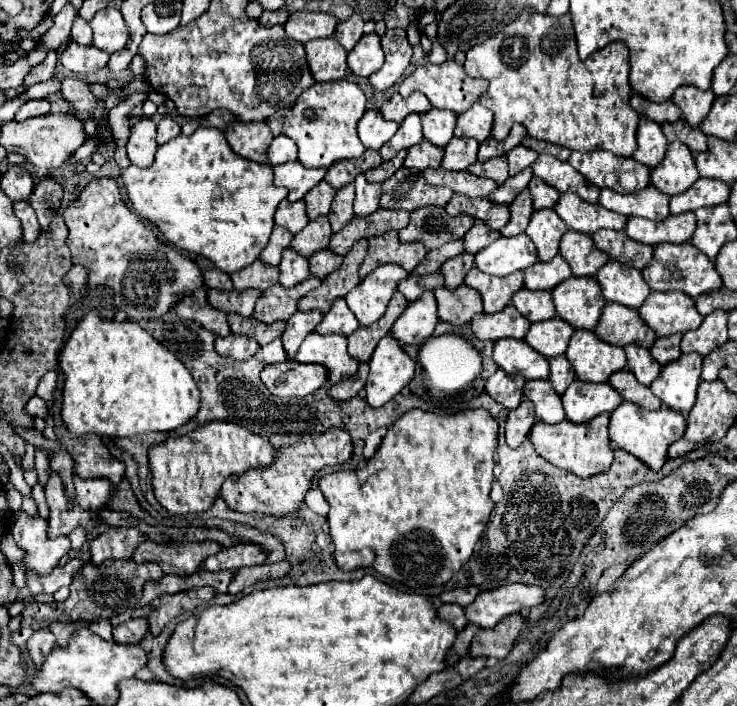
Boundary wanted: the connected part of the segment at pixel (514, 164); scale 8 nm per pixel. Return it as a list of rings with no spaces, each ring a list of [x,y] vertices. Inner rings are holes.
[[[520,144],[520,146],[512,148],[512,150],[506,154],[506,158],[508,158],[508,164],[510,164],[510,176],[514,176],[516,172],[528,168],[528,166],[538,158],[538,154],[536,154],[534,150],[530,150],[530,148],[526,148],[526,146]]]

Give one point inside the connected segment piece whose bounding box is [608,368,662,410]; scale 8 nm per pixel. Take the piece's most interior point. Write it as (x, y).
(625, 382)

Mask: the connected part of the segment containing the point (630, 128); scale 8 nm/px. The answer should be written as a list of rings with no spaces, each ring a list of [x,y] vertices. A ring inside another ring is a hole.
[[[526,8],[512,24],[508,24],[500,34],[490,36],[482,44],[476,44],[466,52],[464,68],[472,78],[486,78],[488,90],[480,96],[480,102],[492,110],[494,128],[492,136],[504,140],[514,122],[526,126],[532,138],[566,146],[570,150],[592,152],[592,150],[610,150],[616,156],[632,156],[636,150],[636,128],[640,114],[630,106],[628,98],[632,86],[628,84],[630,62],[628,46],[622,40],[610,42],[602,50],[592,52],[586,60],[578,58],[576,34],[572,16],[550,16],[540,14],[532,8]]]

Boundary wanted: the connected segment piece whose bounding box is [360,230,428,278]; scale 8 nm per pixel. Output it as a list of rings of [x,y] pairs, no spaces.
[[[390,230],[386,234],[374,236],[368,240],[368,254],[360,266],[360,276],[364,278],[366,274],[370,274],[374,268],[378,268],[378,264],[400,264],[406,272],[412,272],[428,254],[424,250],[424,244],[420,242],[410,242],[404,244],[398,240],[398,232]]]

